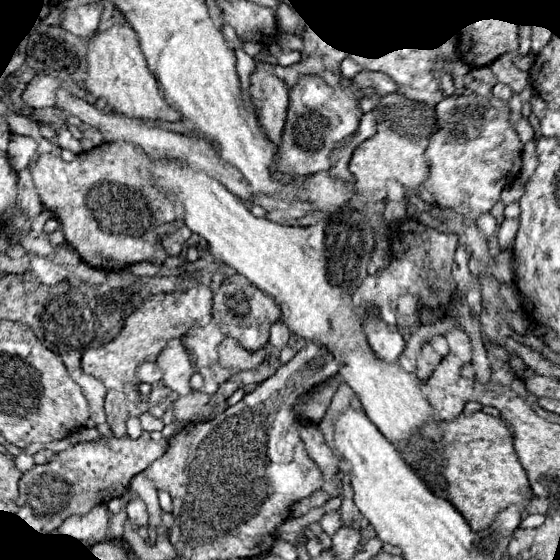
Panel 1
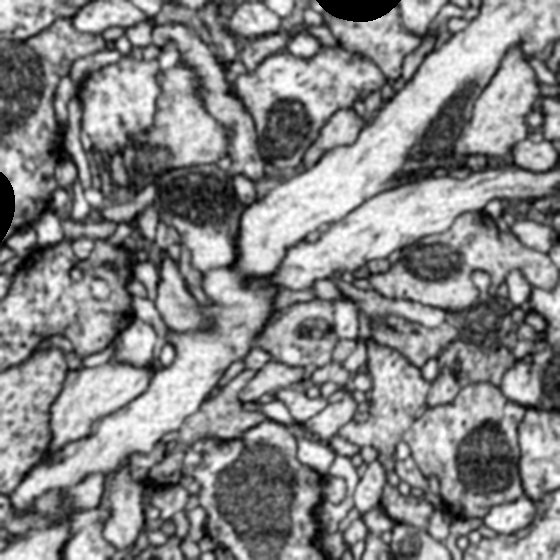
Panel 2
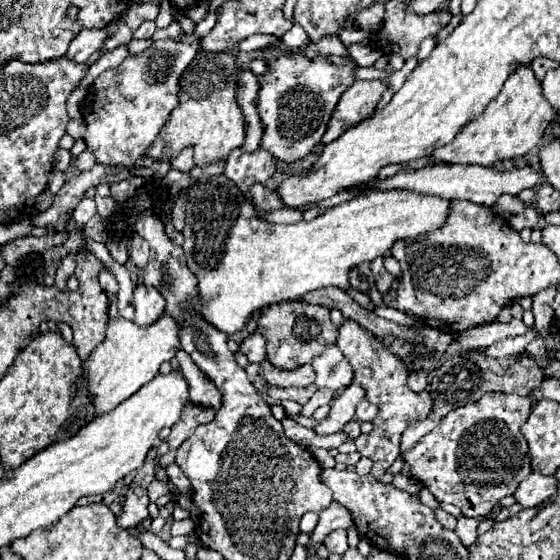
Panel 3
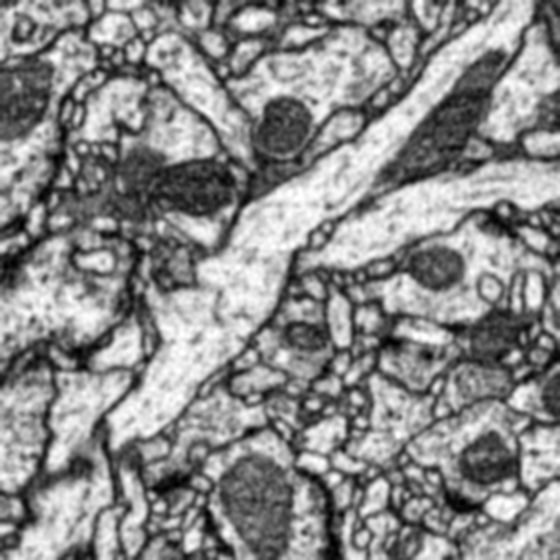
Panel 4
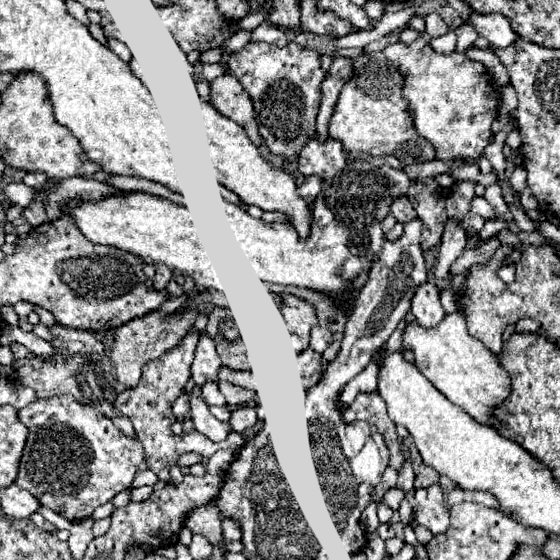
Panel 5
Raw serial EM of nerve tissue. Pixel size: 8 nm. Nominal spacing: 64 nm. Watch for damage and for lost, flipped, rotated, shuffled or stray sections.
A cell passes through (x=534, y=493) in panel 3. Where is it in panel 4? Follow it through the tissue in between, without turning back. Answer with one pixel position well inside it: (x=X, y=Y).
(x=505, y=508)

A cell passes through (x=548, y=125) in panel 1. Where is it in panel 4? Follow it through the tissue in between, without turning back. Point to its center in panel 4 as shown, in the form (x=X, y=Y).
(x=114, y=28)

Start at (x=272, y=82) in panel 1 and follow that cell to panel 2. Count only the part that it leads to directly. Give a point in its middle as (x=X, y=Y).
(x=344, y=128)

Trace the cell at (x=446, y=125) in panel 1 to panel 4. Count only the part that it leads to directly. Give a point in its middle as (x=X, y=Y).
(x=122, y=101)

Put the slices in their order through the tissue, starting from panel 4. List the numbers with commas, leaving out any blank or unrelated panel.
4, 2, 5, 3, 1

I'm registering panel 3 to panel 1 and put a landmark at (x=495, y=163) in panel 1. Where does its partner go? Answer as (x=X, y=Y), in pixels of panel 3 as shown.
(x=108, y=103)

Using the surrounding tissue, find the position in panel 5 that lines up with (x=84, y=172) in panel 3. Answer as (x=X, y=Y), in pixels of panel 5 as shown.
(x=489, y=168)

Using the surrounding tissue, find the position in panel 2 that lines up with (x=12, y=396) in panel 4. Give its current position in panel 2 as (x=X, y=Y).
(x=18, y=394)

